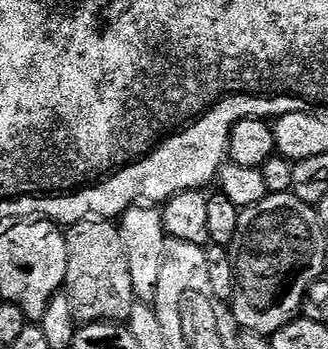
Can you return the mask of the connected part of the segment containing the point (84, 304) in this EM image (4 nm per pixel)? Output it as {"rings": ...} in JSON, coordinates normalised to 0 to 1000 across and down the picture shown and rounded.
{"rings":[[[335,630],[223,639],[198,662],[207,699],[207,791],[195,837],[220,860],[229,926],[387,920],[415,871],[402,791],[390,791],[390,734],[378,722],[372,662]]]}

